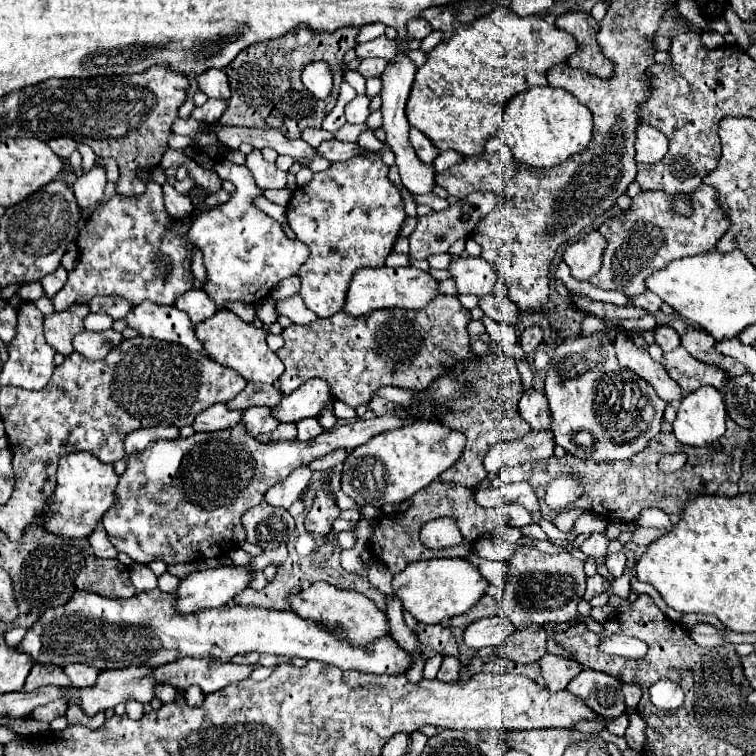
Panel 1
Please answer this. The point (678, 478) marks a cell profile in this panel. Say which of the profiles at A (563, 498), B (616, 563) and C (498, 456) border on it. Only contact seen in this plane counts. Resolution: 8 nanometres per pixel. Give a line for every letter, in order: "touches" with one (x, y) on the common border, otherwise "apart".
A: touches (552, 480)
B: apart
C: touches (525, 462)

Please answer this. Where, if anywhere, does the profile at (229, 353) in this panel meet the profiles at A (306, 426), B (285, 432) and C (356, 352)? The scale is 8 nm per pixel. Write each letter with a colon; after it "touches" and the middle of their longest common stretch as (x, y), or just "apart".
A: apart
B: apart
C: touches (283, 365)

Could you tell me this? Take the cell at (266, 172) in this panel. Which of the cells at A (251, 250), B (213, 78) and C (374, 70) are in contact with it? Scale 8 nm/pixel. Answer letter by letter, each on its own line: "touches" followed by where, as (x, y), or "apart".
A: touches (253, 177)
B: apart
C: apart

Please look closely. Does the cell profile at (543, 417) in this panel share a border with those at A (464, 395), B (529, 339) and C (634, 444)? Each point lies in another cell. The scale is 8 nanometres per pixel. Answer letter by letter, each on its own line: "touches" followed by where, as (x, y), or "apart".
A: touches (519, 411)
B: apart
C: touches (548, 409)

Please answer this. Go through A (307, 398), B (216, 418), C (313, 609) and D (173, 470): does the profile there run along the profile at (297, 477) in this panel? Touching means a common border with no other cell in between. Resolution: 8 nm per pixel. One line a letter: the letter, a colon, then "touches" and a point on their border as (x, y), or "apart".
A: apart
B: apart
C: apart
D: touches (283, 479)

